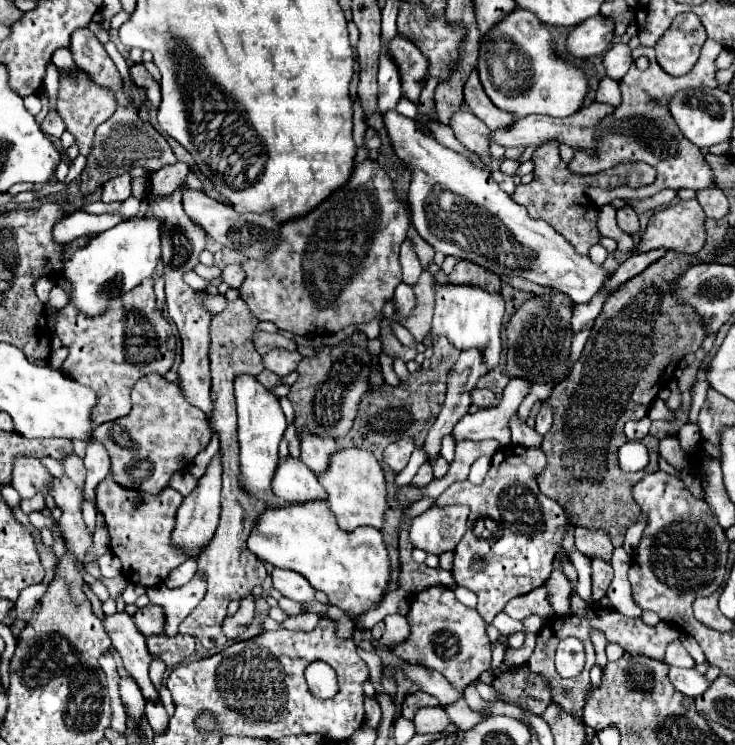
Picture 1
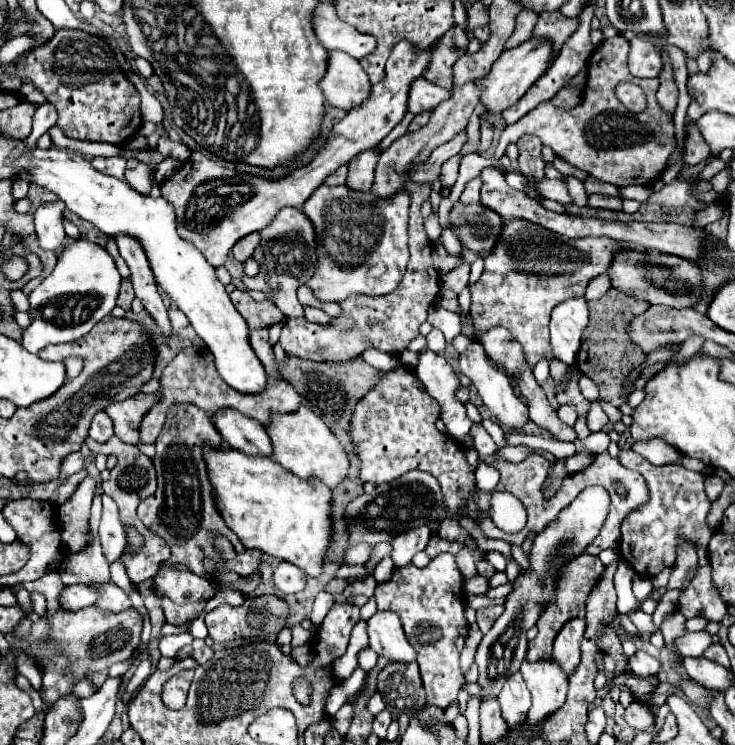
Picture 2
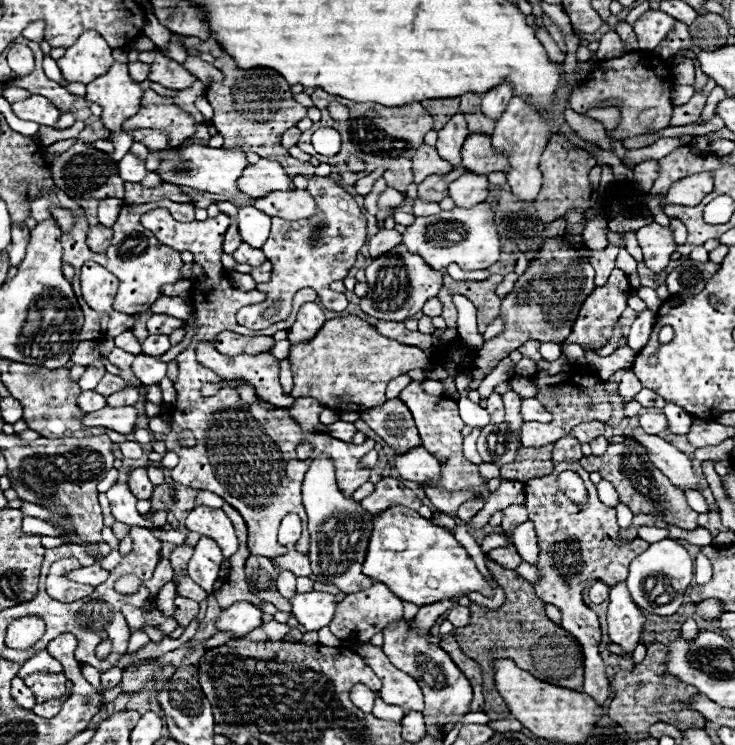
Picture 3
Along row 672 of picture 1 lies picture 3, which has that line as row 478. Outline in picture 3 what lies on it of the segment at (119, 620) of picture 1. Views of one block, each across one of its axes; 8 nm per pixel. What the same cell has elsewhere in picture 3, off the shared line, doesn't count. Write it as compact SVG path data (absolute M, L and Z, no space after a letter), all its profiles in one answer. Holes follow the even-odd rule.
M136 468L130 478L128 478L128 486L132 490L132 494L138 498L138 500L148 500L152 496L152 482L148 480L148 474L146 474L146 468Z

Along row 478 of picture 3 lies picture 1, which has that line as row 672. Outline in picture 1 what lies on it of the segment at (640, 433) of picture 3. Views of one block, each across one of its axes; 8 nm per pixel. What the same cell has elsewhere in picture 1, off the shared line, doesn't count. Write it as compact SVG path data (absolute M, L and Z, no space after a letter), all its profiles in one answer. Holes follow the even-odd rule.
M670 666L668 676L670 676L670 682L674 684L674 688L688 698L702 696L710 686L706 676L700 674L696 668L674 668L674 666Z

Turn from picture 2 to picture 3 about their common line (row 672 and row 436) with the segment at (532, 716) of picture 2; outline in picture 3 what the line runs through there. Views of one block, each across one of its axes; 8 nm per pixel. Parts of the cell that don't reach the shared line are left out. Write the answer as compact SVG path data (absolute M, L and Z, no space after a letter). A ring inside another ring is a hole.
M574 366L568 372L560 372L556 376L548 376L546 372L540 372L534 376L532 380L540 392L538 392L538 400L548 408L548 412L554 416L552 422L542 424L542 422L524 422L522 426L522 446L546 446L546 444L554 444L556 440L564 438L570 434L570 430L582 422L606 422L612 414L612 404L606 402L606 390L604 390L604 382L598 378L598 374L586 370L586 368L578 368Z

